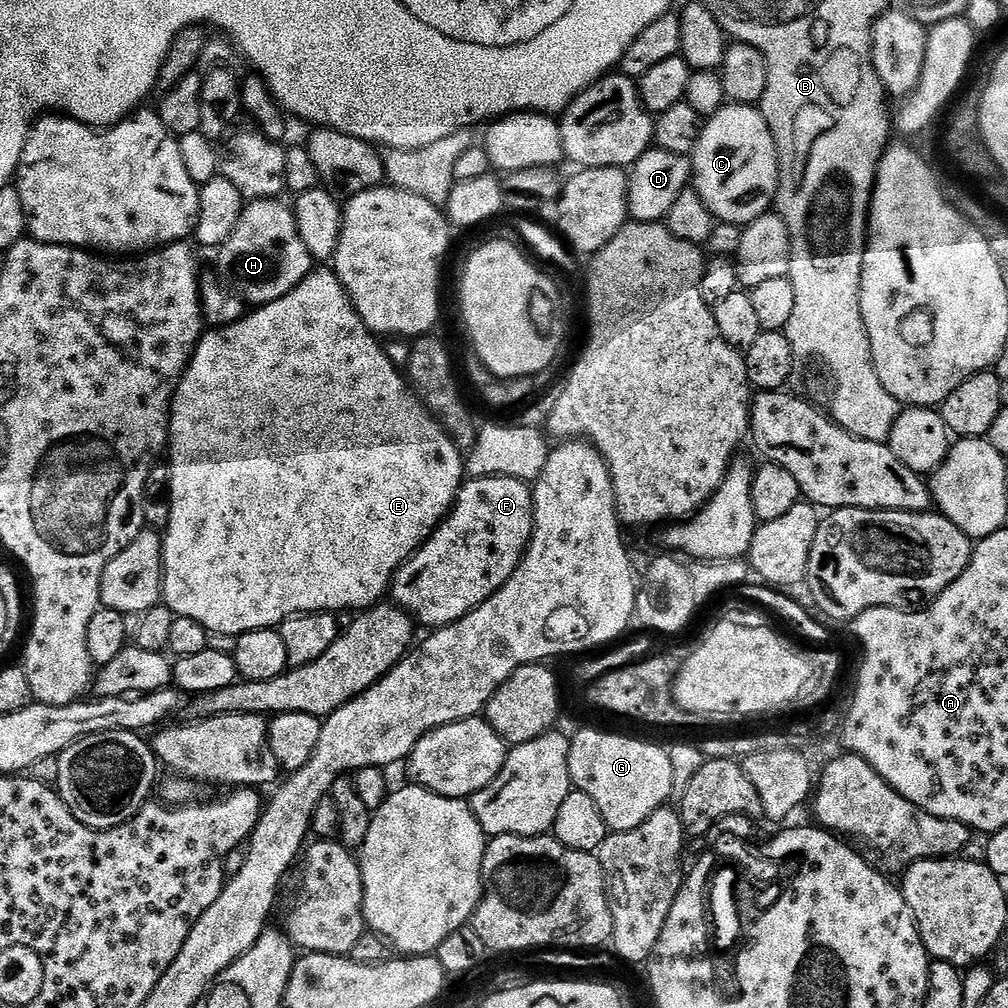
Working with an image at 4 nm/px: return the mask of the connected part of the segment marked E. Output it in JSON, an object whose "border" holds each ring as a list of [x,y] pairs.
{"border":[[[320,266],[308,273],[308,277],[290,294],[278,298],[269,304],[261,304],[255,310],[249,311],[238,322],[234,322],[225,328],[212,328],[205,331],[196,344],[196,349],[192,355],[192,361],[184,372],[180,380],[180,385],[176,388],[176,393],[172,399],[172,413],[168,419],[168,449],[166,452],[166,467],[168,470],[168,495],[171,499],[170,518],[168,527],[163,533],[164,541],[164,594],[163,603],[177,616],[194,618],[204,627],[209,634],[216,632],[220,636],[235,638],[244,632],[253,632],[263,628],[276,628],[289,620],[292,616],[303,616],[305,612],[335,612],[345,614],[351,608],[355,610],[367,610],[383,601],[389,595],[392,586],[392,577],[396,571],[408,561],[413,552],[432,536],[432,531],[438,527],[448,515],[453,504],[456,503],[456,496],[460,492],[460,487],[464,485],[466,479],[466,456],[462,449],[448,437],[446,431],[436,420],[436,417],[424,407],[420,397],[412,391],[405,373],[390,362],[390,358],[384,353],[384,344],[365,326],[362,318],[356,312],[356,307],[352,305],[352,299],[348,297],[348,292],[340,284],[335,271],[328,266]]]}

